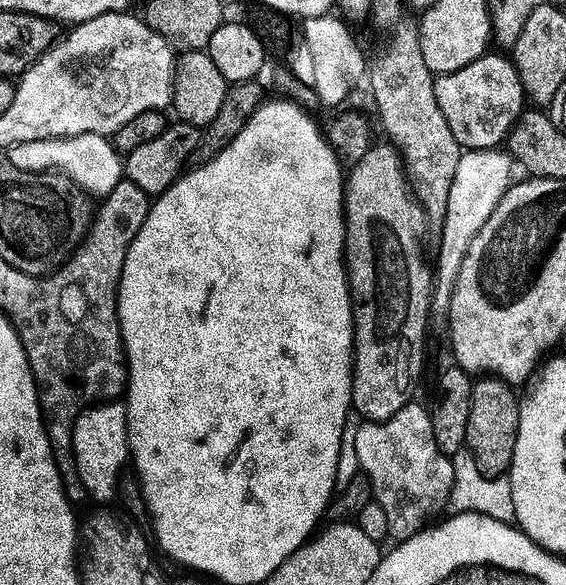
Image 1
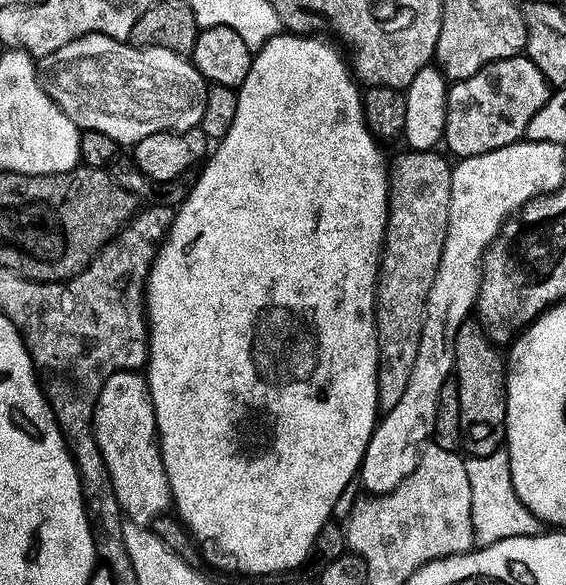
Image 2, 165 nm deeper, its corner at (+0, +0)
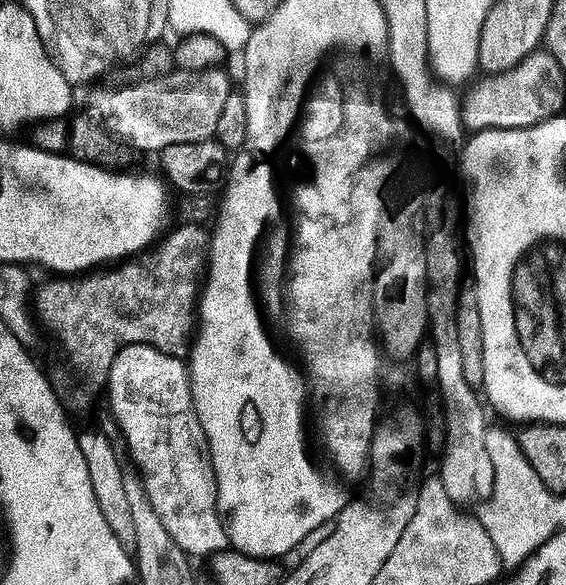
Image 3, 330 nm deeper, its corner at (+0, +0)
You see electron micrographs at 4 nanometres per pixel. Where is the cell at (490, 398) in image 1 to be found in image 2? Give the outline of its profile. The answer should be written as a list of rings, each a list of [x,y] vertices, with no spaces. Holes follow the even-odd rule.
[[[468,319],[458,330],[454,379],[460,387],[462,448],[469,457],[501,451],[508,438],[508,369],[500,352],[479,319]]]

